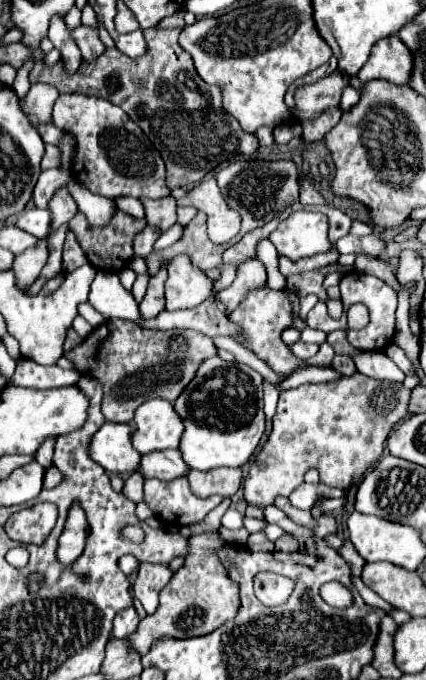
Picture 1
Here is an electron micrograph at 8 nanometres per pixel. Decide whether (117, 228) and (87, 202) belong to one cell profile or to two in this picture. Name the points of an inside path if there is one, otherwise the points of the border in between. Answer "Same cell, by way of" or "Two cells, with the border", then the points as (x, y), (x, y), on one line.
Two cells, with the border (78, 211), (83, 212), (93, 226), (106, 226), (112, 218), (116, 207)

